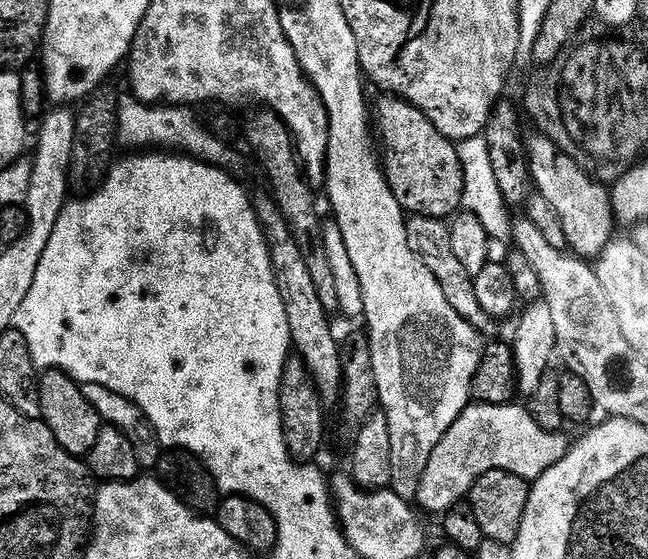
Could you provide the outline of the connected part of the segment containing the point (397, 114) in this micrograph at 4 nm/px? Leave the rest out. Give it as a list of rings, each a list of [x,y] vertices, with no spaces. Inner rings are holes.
[[[391,94],[385,95],[383,99],[377,108],[375,105],[374,116],[375,119],[376,116],[380,119],[378,144],[382,149],[382,167],[394,198],[398,198],[405,213],[412,216],[429,216],[435,220],[444,220],[452,215],[455,217],[461,211],[464,202],[464,167],[457,145],[447,140],[430,122],[430,118],[426,118],[426,114],[408,100],[401,100],[400,97]]]

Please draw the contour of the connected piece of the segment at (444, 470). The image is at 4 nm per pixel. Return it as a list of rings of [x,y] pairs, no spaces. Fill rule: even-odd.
[[[472,402],[461,416],[450,426],[448,433],[438,442],[437,448],[430,456],[424,472],[421,474],[420,485],[415,493],[415,499],[420,499],[420,504],[428,512],[447,514],[461,503],[471,492],[474,482],[482,478],[491,468],[506,470],[510,474],[518,474],[529,482],[535,482],[539,476],[550,466],[554,466],[568,453],[570,440],[560,432],[547,432],[530,413],[524,408],[519,408],[519,403],[513,402],[504,405],[486,405]]]

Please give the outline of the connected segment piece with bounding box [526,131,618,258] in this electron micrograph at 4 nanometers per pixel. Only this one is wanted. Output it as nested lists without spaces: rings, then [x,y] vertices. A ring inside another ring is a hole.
[[[533,131],[531,135],[532,137],[527,137],[526,145],[535,191],[554,206],[566,232],[569,249],[577,257],[599,258],[604,248],[614,240],[612,231],[617,231],[618,228],[616,215],[612,213],[611,191],[599,180],[586,174],[586,170],[582,170],[582,166],[578,166],[574,158],[558,150],[549,138],[537,131]]]

